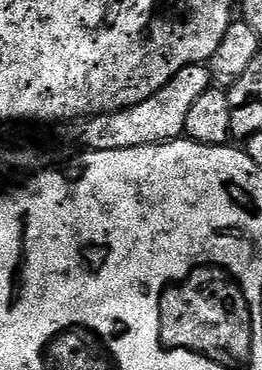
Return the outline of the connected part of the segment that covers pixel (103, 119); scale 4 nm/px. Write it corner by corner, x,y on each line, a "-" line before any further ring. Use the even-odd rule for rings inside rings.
203,63
189,65
180,71
160,91
148,95
142,101
135,101
109,111
98,111
84,125
84,135
91,149
127,149
128,147
148,147
163,145
166,141
179,140
186,132
188,114
196,104
196,99
212,87
210,66

